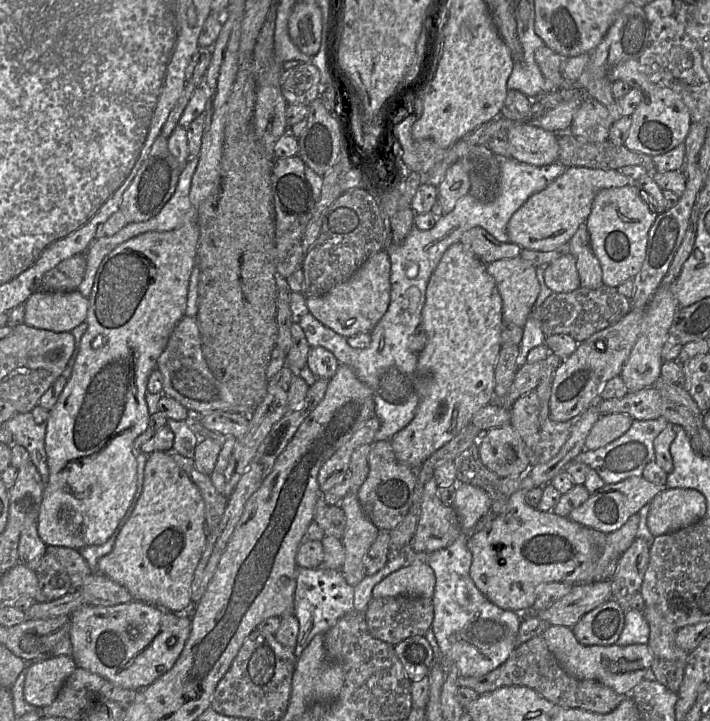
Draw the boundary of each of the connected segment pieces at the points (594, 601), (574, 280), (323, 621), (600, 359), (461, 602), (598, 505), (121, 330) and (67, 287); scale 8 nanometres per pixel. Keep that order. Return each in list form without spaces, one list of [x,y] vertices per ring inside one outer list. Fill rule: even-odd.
[[[612,579],[587,584],[577,584],[574,585],[567,595],[556,601],[550,607],[530,614],[537,615],[540,619],[549,622],[552,626],[566,626],[572,628],[583,615],[609,599],[612,599]]]
[[[569,252],[548,264],[544,271],[544,280],[557,293],[571,292],[581,287],[575,257]]]
[[[298,565],[293,612],[299,622],[297,644],[293,649],[297,657],[315,635],[325,634],[340,618],[352,612],[357,612],[354,610],[354,588],[347,583],[341,571],[323,566],[308,569]]]
[[[645,308],[631,310],[620,321],[579,343],[576,350],[554,372],[549,402],[550,420],[566,422],[577,418],[596,403],[606,382],[619,376],[635,345],[645,315]]]
[[[464,533],[448,547],[429,554],[428,564],[436,578],[431,629],[442,657],[457,667],[460,676],[479,677],[499,667],[513,653],[523,617],[496,606],[477,588],[470,576],[472,554],[467,539],[468,533]]]
[[[643,476],[630,477],[614,484],[605,484],[591,494],[582,505],[573,509],[568,519],[603,533],[611,533],[621,528],[633,514],[638,513],[664,489],[664,486],[648,482]]]
[[[186,223],[172,231],[150,231],[125,241],[113,249],[101,262],[94,278],[92,292],[88,297],[89,307],[86,317],[88,328],[82,336],[80,351],[72,375],[68,379],[55,406],[50,412],[45,435],[45,452],[49,469],[42,502],[37,518],[37,531],[47,546],[62,546],[80,550],[86,546],[105,543],[125,522],[136,493],[137,461],[133,448],[134,440],[146,431],[150,413],[146,403],[147,382],[152,371],[156,370],[157,360],[164,351],[168,339],[177,323],[185,316],[189,278],[197,266],[197,244],[199,239],[198,223]]]
[[[77,254],[63,260],[45,273],[39,290],[72,291],[81,284],[86,268],[85,254]]]

